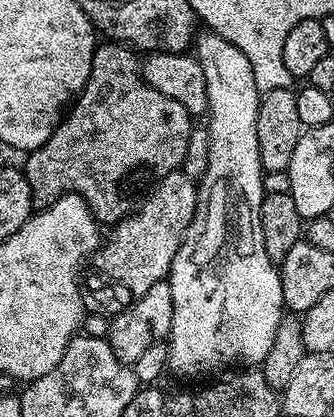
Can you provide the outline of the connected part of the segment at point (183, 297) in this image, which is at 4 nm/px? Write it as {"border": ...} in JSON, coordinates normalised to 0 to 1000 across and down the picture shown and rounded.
{"border":[[[611,77],[584,94],[581,137],[605,153],[617,182],[617,225],[623,230],[623,269],[617,276],[617,309],[629,336],[629,393],[623,412],[596,429],[593,453],[599,484],[575,520],[575,535],[551,559],[545,585],[521,614],[521,633],[503,655],[500,676],[509,681],[509,710],[521,710],[521,767],[515,791],[500,806],[503,825],[503,887],[512,894],[542,897],[551,906],[587,906],[596,897],[635,897],[644,887],[671,887],[680,878],[695,882],[766,882],[796,863],[796,844],[808,844],[808,825],[820,825],[820,796],[832,796],[832,777],[847,767],[856,751],[850,712],[844,710],[844,671],[829,631],[796,614],[796,585],[784,585],[784,537],[778,535],[778,492],[790,477],[790,420],[796,410],[784,403],[772,374],[772,259],[784,218],[772,201],[760,201],[760,163],[749,163],[743,132],[725,127],[701,106],[689,106],[665,86],[632,77]]]}

